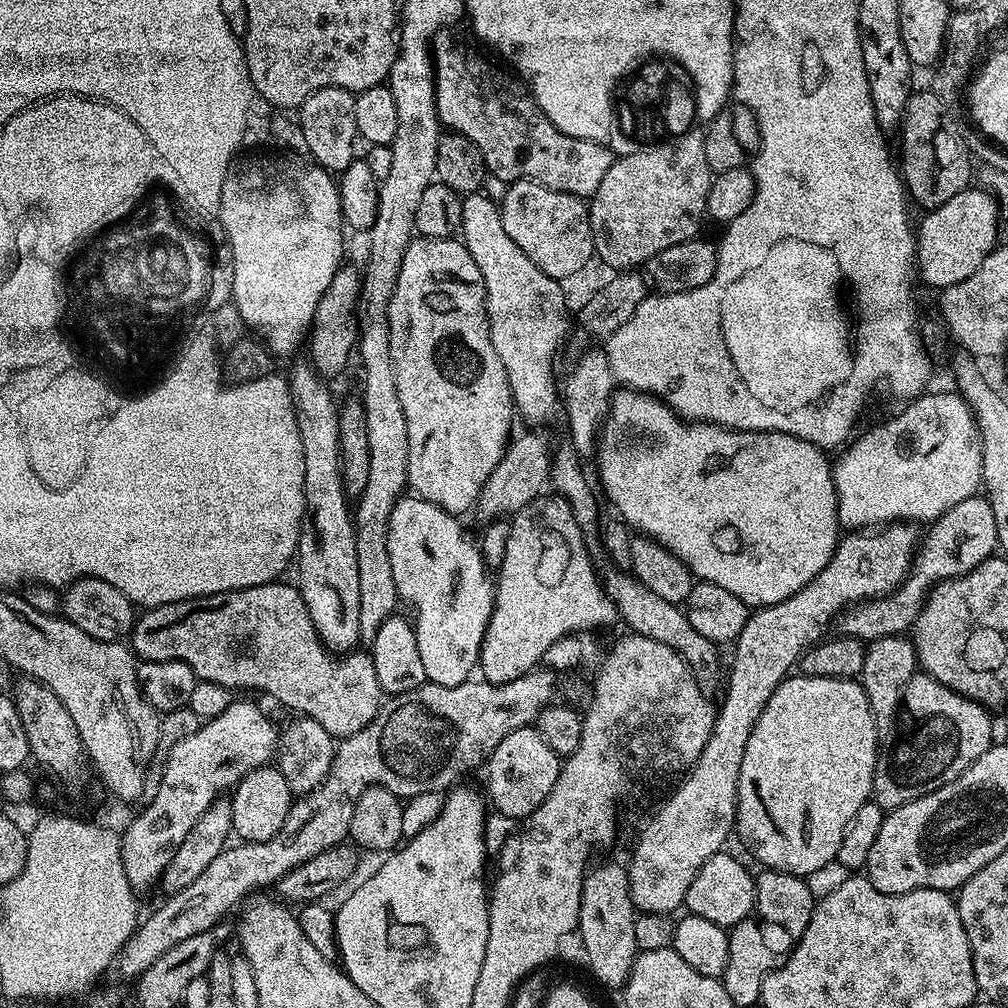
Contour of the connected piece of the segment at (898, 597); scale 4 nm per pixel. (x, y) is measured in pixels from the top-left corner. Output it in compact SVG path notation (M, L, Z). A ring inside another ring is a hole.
M984 494L966 498L966 502L958 502L958 506L950 506L946 514L931 521L927 528L915 553L912 571L908 573L903 584L889 595L877 596L874 600L865 600L845 608L838 616L839 635L871 642L878 638L907 633L918 618L929 592L937 584L952 580L956 576L965 576L984 560L991 560L998 548L998 526L994 510Z

